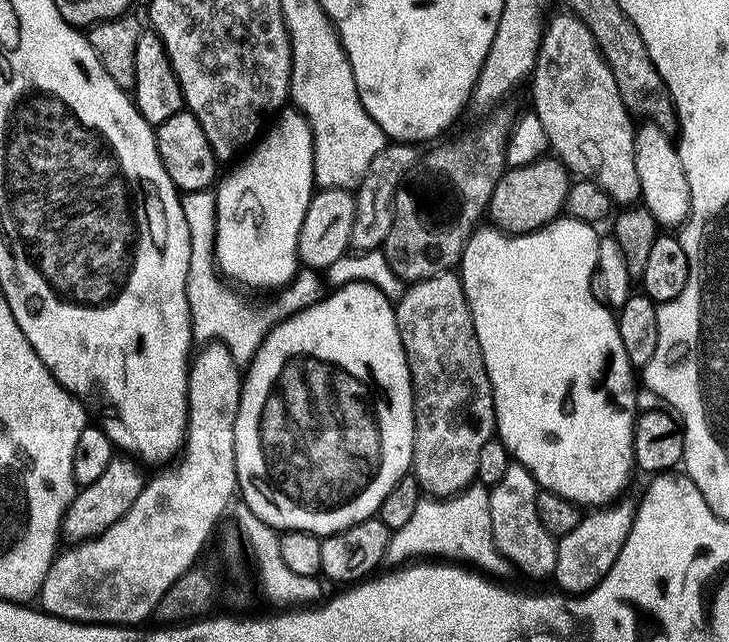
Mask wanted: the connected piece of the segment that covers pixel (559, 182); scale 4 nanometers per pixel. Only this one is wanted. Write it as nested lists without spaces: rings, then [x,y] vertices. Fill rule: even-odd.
[[[541,158],[535,164],[525,168],[508,168],[504,177],[498,182],[498,190],[494,190],[494,198],[488,207],[488,216],[491,223],[499,231],[507,232],[509,236],[529,236],[532,232],[540,232],[543,228],[549,228],[551,224],[555,224],[565,215],[568,195],[573,183],[572,173],[555,158]]]

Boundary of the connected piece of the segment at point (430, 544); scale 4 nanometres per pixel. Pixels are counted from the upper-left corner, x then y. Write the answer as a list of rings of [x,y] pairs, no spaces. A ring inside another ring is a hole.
[[[477,482],[465,492],[447,498],[421,499],[414,518],[402,530],[393,532],[387,563],[404,566],[417,558],[435,558],[479,570],[489,578],[513,575],[511,562],[496,548],[494,525],[490,522],[491,491]]]

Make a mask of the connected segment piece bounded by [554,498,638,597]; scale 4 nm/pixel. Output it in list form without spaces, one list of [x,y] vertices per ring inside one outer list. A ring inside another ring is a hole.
[[[621,499],[615,506],[603,510],[589,511],[576,530],[558,540],[554,584],[559,591],[569,597],[585,596],[604,581],[610,570],[614,570],[614,562],[618,562],[618,554],[622,554],[622,546],[626,546],[626,538],[630,538],[636,521],[637,501],[628,499]]]

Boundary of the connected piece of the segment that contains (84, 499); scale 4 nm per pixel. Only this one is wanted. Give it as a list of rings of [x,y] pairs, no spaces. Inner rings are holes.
[[[117,458],[110,462],[110,470],[102,474],[99,482],[94,486],[80,488],[76,494],[76,501],[70,506],[70,510],[64,516],[62,536],[69,545],[84,544],[87,540],[98,538],[114,526],[126,514],[130,514],[130,506],[142,498],[142,490],[146,483],[146,476],[139,472],[137,461],[132,458]],[[69,540],[69,541],[68,541]]]

